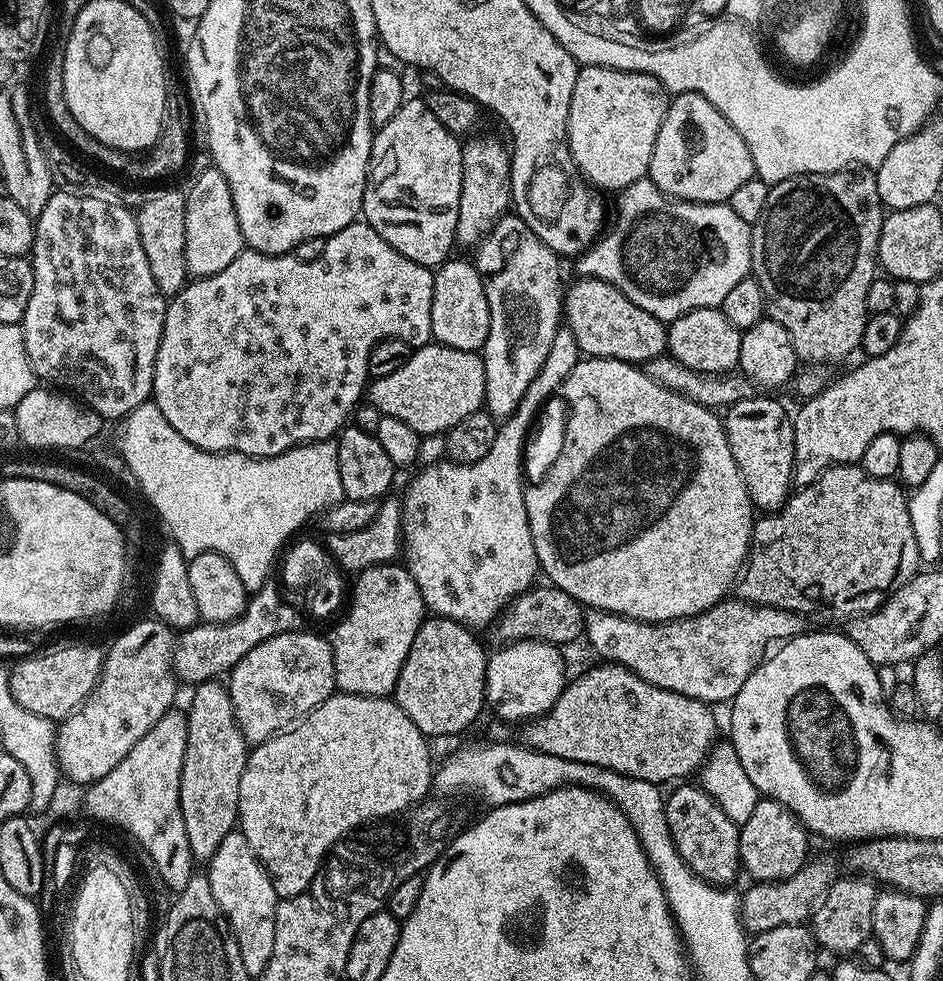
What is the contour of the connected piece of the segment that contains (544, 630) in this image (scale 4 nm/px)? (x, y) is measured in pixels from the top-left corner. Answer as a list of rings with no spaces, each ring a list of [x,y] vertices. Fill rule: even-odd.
[[[533,586],[517,596],[494,621],[500,642],[513,640],[544,640],[547,644],[565,646],[584,636],[584,613],[579,600],[555,586]]]

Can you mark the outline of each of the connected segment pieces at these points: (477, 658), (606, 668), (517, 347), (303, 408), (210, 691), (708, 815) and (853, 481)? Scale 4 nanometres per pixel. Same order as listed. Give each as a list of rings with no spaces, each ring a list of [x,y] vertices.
[[[442,616],[425,619],[418,634],[414,634],[414,646],[410,646],[410,654],[406,654],[406,662],[402,666],[402,672],[398,674],[394,699],[406,718],[410,718],[414,726],[418,726],[422,735],[429,738],[456,736],[459,732],[466,731],[479,718],[480,711],[485,711],[484,691],[489,653],[484,652],[483,646],[476,641],[476,636],[473,629],[453,620],[445,620]]]
[[[596,662],[577,680],[569,679],[562,694],[554,702],[547,716],[537,716],[523,725],[523,743],[529,748],[554,754],[554,758],[570,758],[574,762],[590,762],[616,771],[618,774],[634,779],[644,779],[650,784],[663,786],[667,780],[679,781],[697,771],[708,759],[708,753],[717,743],[716,716],[709,705],[701,700],[686,698],[670,690],[662,690],[653,684],[647,684],[638,674],[621,664]]]
[[[501,222],[495,224],[492,233],[480,241],[474,252],[474,263],[490,306],[490,334],[482,349],[486,374],[484,404],[493,417],[507,418],[518,402],[522,402],[526,386],[534,382],[534,374],[542,370],[550,342],[554,342],[561,327],[562,260],[545,244],[538,243],[531,227],[515,228]]]
[[[353,222],[347,224],[342,230],[335,232],[333,236],[326,239],[326,250],[322,250],[322,254],[318,258],[314,258],[310,262],[302,262],[294,254],[286,256],[271,256],[265,252],[254,252],[245,250],[238,254],[238,258],[234,258],[234,262],[230,262],[230,266],[226,266],[226,270],[218,270],[218,274],[213,276],[202,276],[193,279],[191,282],[185,283],[184,289],[174,297],[167,301],[164,309],[164,329],[162,330],[162,338],[158,346],[158,358],[154,362],[154,382],[152,383],[151,399],[158,406],[158,410],[162,410],[162,418],[166,418],[166,422],[170,422],[170,426],[174,426],[174,430],[178,430],[178,434],[182,434],[182,438],[186,438],[186,442],[190,442],[194,446],[198,446],[207,452],[237,452],[243,456],[277,456],[286,450],[295,448],[297,444],[313,444],[316,440],[331,440],[349,423],[350,417],[355,413],[358,405],[361,403],[362,397],[366,392],[366,385],[369,383],[368,375],[368,359],[370,358],[370,350],[374,350],[374,346],[383,340],[401,340],[412,345],[413,349],[423,348],[425,344],[432,340],[432,327],[430,326],[430,306],[434,298],[434,282],[432,277],[433,269],[424,268],[418,262],[414,262],[410,258],[406,258],[398,250],[394,250],[394,246],[390,246],[390,242],[386,242],[381,236],[374,231],[366,222]]]
[[[219,679],[195,685],[193,692],[196,693],[192,696],[192,705],[186,708],[188,737],[180,779],[180,805],[192,859],[207,862],[218,854],[226,834],[237,831],[238,786],[242,786],[242,770],[248,761],[250,745],[245,742],[234,716],[227,687]]]
[[[684,782],[663,801],[665,824],[670,830],[670,837],[682,861],[706,882],[715,885],[728,886],[736,875],[741,875],[740,862],[740,830],[736,823],[706,794],[699,783]]]
[[[836,464],[828,468],[812,484],[803,485],[799,490],[789,495],[788,503],[779,512],[761,515],[752,525],[752,545],[748,548],[748,558],[738,577],[739,599],[749,604],[761,604],[771,608],[781,608],[787,612],[797,612],[799,616],[811,618],[821,616],[824,620],[841,620],[847,622],[855,620],[857,616],[865,616],[885,604],[889,596],[893,596],[906,582],[916,575],[922,561],[918,554],[918,541],[914,538],[914,526],[910,522],[908,496],[905,489],[895,479],[874,478],[866,474],[866,470],[859,464]]]

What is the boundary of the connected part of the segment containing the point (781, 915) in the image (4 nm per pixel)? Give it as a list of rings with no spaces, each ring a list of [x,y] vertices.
[[[809,859],[798,874],[785,880],[761,880],[749,883],[749,888],[742,892],[740,899],[740,918],[744,931],[748,934],[778,930],[778,926],[804,924],[824,901],[825,894],[832,883],[838,879],[838,871],[828,860]]]

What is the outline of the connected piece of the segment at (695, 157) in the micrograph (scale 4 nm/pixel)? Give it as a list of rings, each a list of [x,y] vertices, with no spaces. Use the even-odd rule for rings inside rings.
[[[700,92],[671,97],[648,163],[647,179],[660,192],[674,200],[722,204],[753,176],[754,165],[746,142],[709,100]]]

